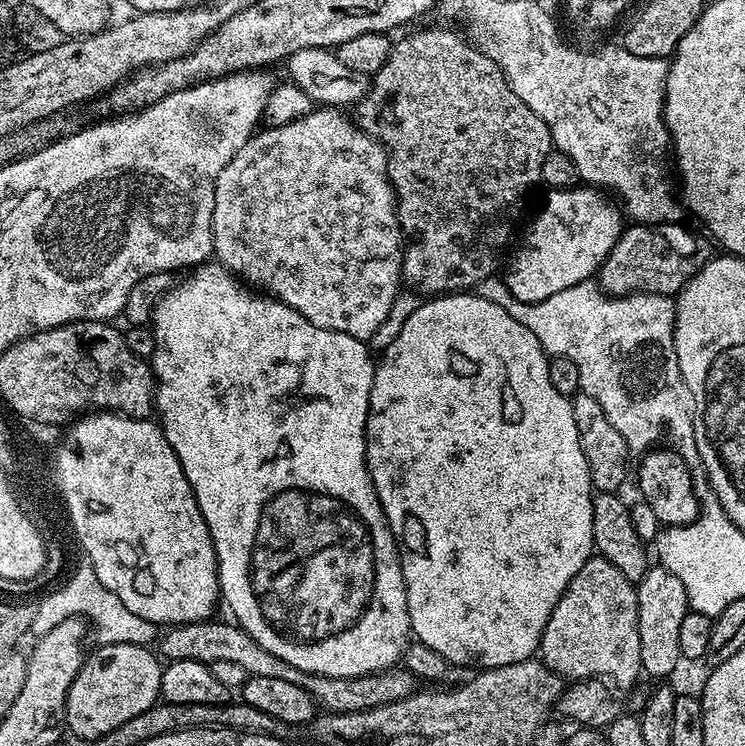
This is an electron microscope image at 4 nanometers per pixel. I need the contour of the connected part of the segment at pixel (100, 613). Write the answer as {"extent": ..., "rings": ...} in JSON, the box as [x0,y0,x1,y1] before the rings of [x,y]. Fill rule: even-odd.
{"extent":[31,562,138,644],"rings":[[[81,562],[76,568],[76,573],[69,578],[68,585],[65,588],[58,588],[49,591],[39,601],[40,609],[33,620],[31,629],[37,637],[45,636],[63,620],[79,617],[88,622],[93,620],[96,623],[96,636],[100,644],[137,643],[136,627],[138,627],[138,621],[136,615],[132,611],[126,610],[126,606],[122,606],[118,594],[110,594],[110,590],[106,590],[106,586],[102,586],[102,582],[98,582],[98,574],[94,574],[91,564]]]}

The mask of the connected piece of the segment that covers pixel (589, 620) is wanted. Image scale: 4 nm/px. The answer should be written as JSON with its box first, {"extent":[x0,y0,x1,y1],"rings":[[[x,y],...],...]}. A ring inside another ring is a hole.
{"extent":[538,554,641,688],"rings":[[[599,554],[591,556],[582,570],[574,574],[562,598],[558,598],[558,606],[554,606],[540,636],[538,656],[552,673],[557,677],[565,676],[568,682],[607,678],[613,685],[616,683],[620,688],[628,688],[636,679],[641,679],[636,584],[628,580],[626,574],[622,574],[622,570],[618,570],[618,566],[614,566],[614,562],[606,557]]]}

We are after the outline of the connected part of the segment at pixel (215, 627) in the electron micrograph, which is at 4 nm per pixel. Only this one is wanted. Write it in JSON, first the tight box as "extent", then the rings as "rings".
{"extent":[159,618,417,713],"rings":[[[209,618],[193,624],[173,624],[165,627],[161,631],[164,633],[160,636],[159,655],[168,662],[189,660],[209,666],[214,662],[235,662],[238,666],[242,666],[242,670],[246,670],[249,676],[286,678],[286,682],[294,682],[305,688],[316,700],[317,705],[329,713],[370,710],[383,704],[398,702],[417,691],[417,678],[403,666],[389,668],[387,672],[375,672],[369,676],[354,678],[312,676],[309,672],[303,672],[282,662],[282,658],[270,654],[270,650],[262,650],[262,646],[258,646],[258,642],[254,642],[254,638],[250,638],[250,634],[246,634],[246,630],[239,624],[229,622],[227,619],[226,621],[216,619]]]}

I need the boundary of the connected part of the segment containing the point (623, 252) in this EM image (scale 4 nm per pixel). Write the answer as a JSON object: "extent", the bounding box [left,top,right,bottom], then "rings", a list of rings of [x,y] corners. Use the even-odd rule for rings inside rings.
{"extent":[598,222,714,297],"rings":[[[669,222],[667,224],[637,224],[629,223],[614,242],[614,250],[600,264],[598,283],[609,296],[632,296],[635,292],[649,292],[659,296],[675,297],[706,266],[714,255],[714,244],[707,235],[699,236],[688,228],[683,228],[683,223]]]}

